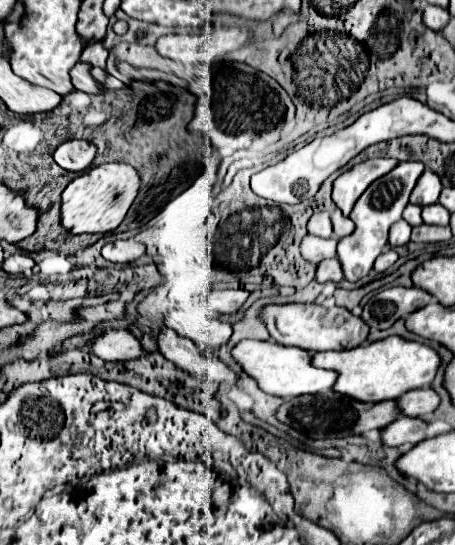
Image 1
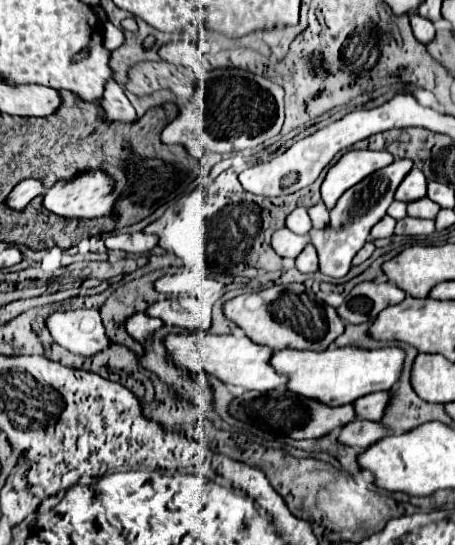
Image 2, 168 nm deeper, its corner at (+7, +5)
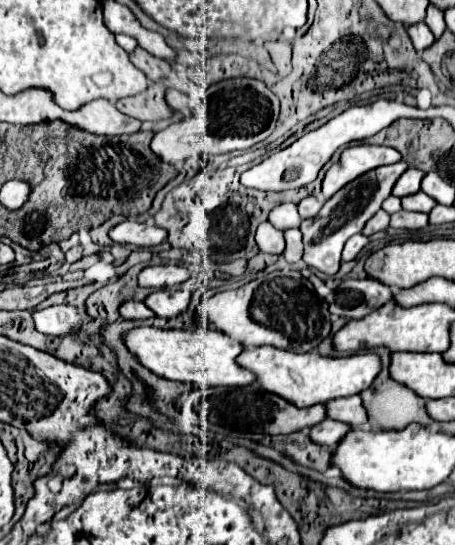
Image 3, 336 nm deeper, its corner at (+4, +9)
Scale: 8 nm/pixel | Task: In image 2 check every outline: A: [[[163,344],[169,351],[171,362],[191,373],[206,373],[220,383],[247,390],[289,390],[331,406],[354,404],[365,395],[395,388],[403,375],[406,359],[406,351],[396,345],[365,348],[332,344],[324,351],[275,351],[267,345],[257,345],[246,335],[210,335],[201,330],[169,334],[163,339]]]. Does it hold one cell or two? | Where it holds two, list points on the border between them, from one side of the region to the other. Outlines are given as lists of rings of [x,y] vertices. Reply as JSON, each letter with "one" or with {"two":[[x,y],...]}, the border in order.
{"A":{"two":[[275,351],[271,357],[270,364],[288,378],[287,389]]}}

